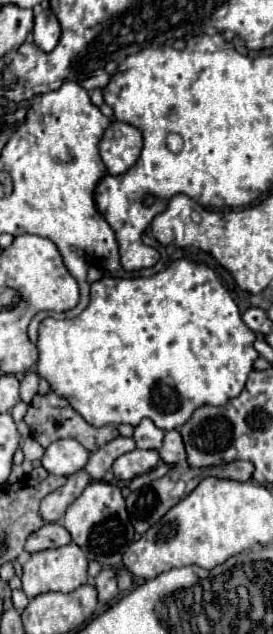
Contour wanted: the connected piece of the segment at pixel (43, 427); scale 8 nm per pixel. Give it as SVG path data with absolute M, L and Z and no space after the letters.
M52 389L46 393L46 395L40 395L36 393L32 403L28 405L28 413L24 417L24 421L28 423L30 431L32 431L32 437L42 445L42 447L48 447L48 443L52 441L58 441L58 439L64 439L64 437L74 437L76 441L80 441L88 451L96 451L100 447L100 429L98 427L92 427L90 423L86 423L86 419L72 409L72 405L56 395Z

